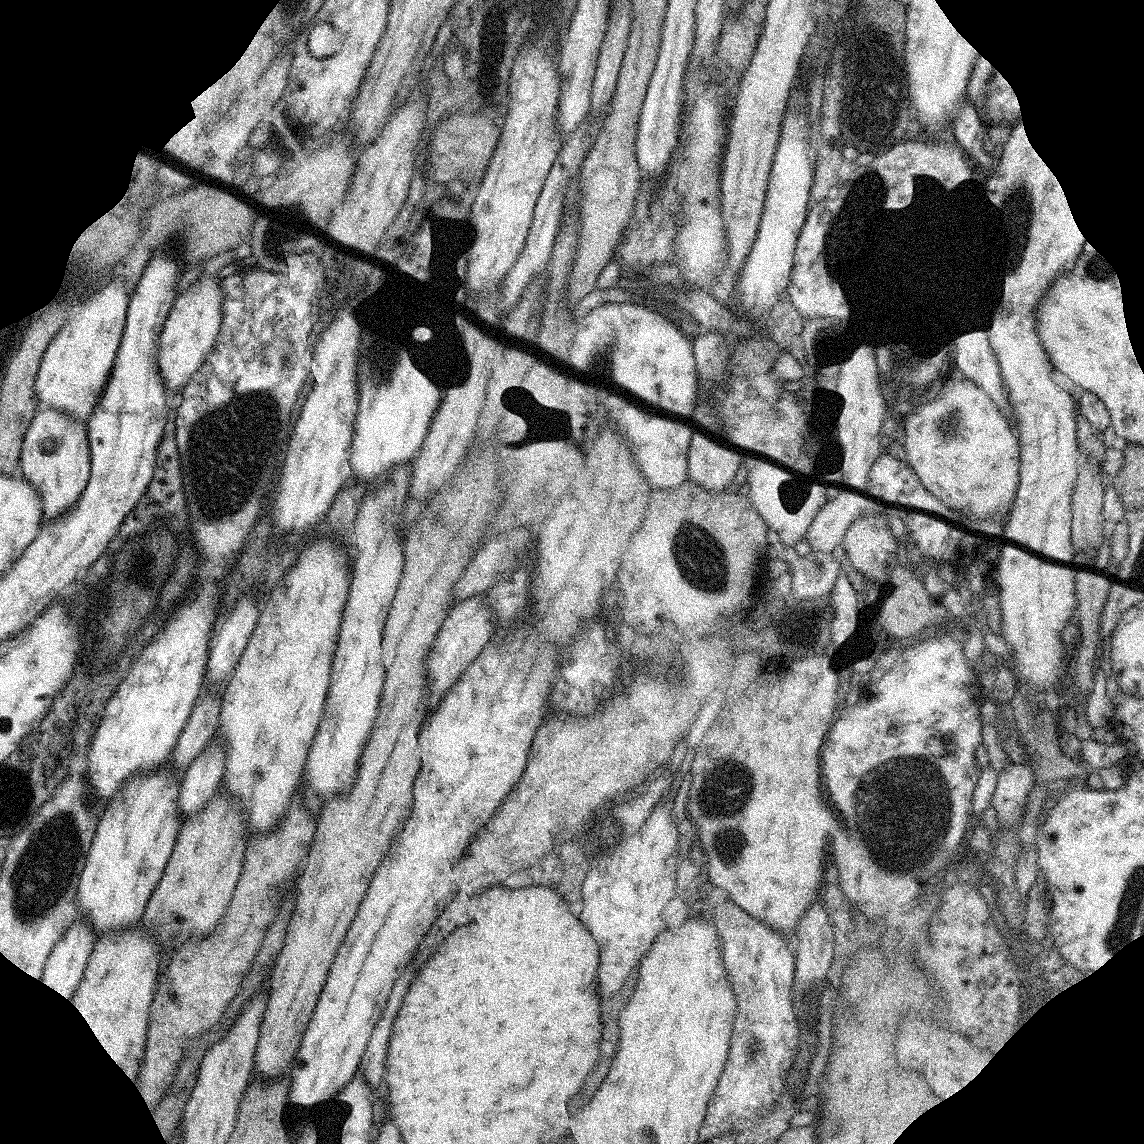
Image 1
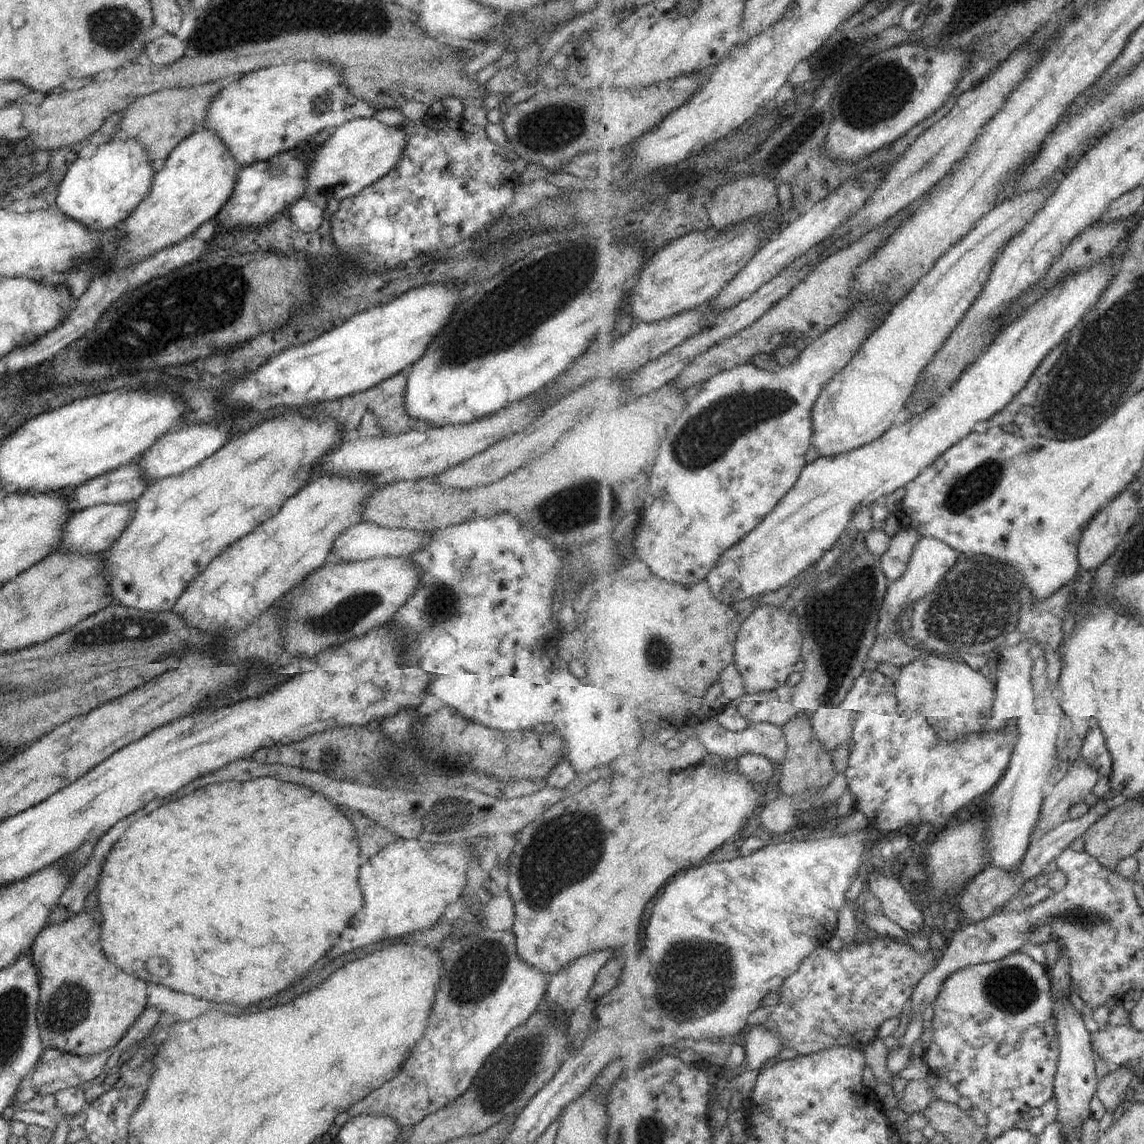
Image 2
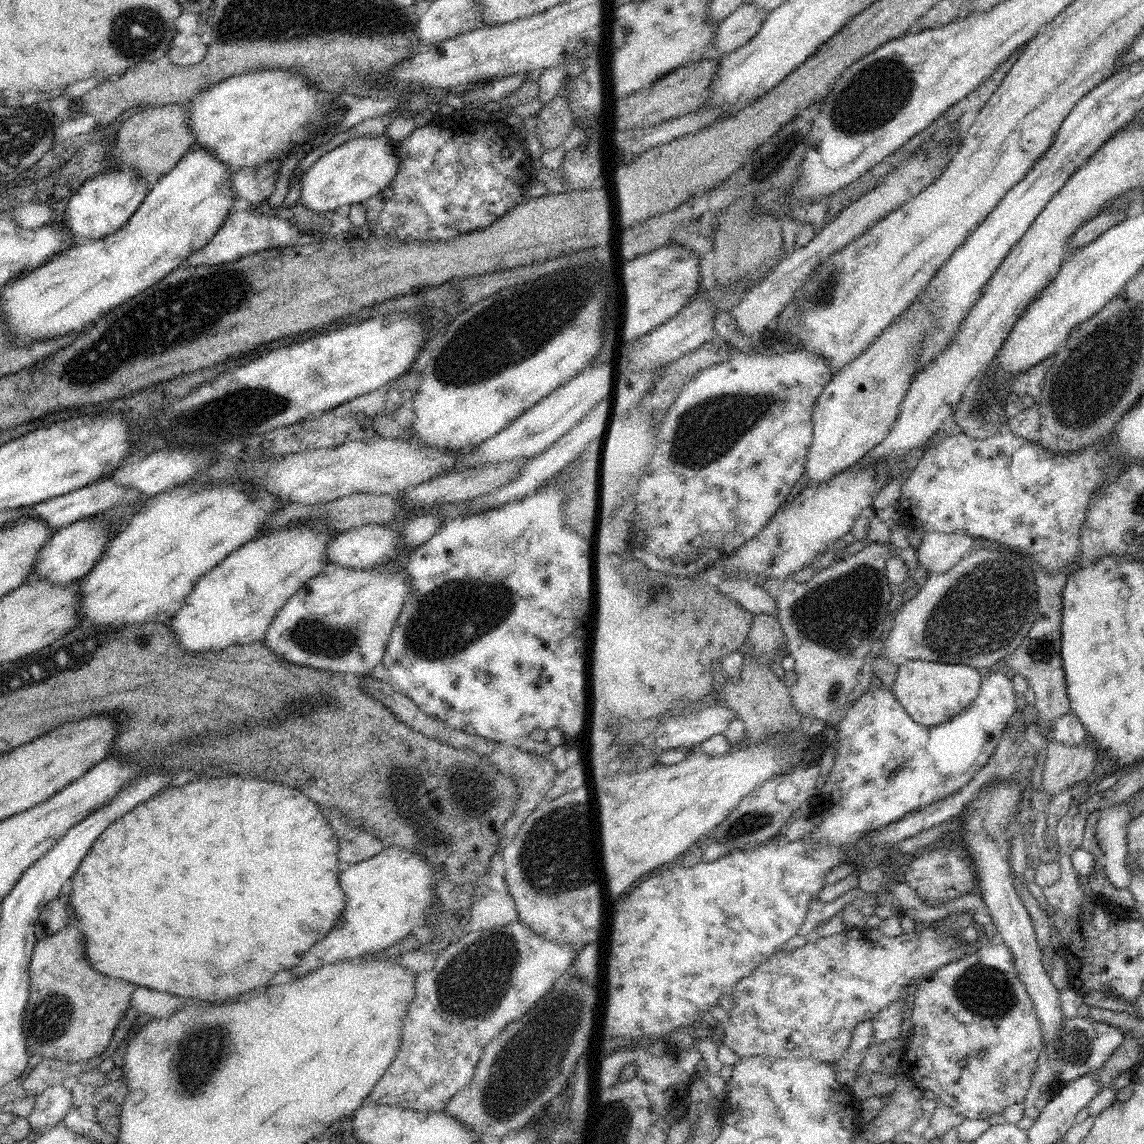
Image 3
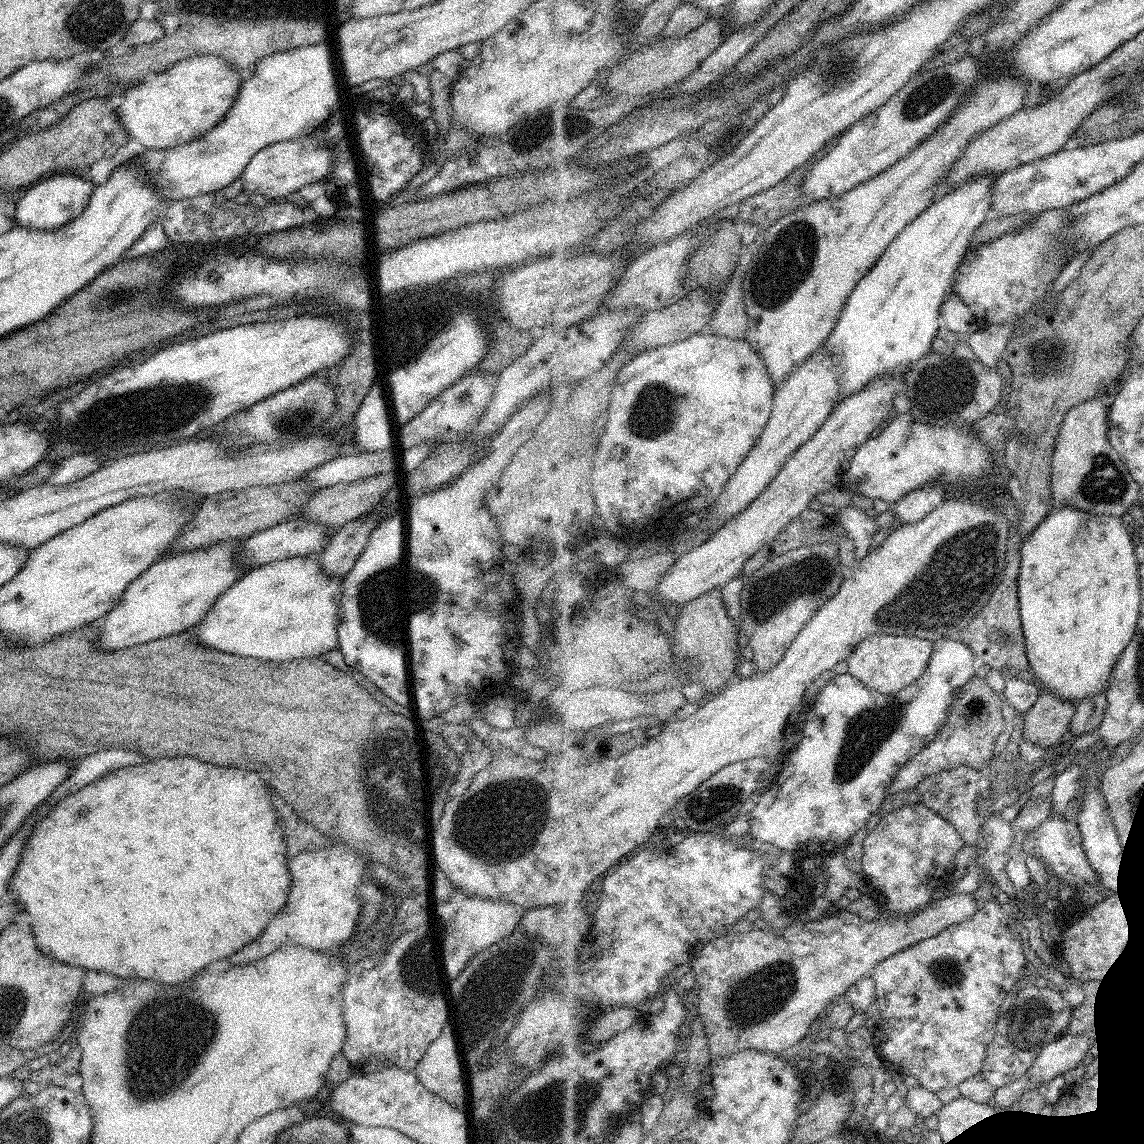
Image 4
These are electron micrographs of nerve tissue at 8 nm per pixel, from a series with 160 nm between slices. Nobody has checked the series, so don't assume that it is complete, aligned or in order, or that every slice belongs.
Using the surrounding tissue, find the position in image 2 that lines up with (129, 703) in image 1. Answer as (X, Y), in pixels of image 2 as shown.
(128, 398)

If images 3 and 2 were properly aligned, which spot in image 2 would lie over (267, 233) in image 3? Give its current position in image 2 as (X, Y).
(246, 232)

